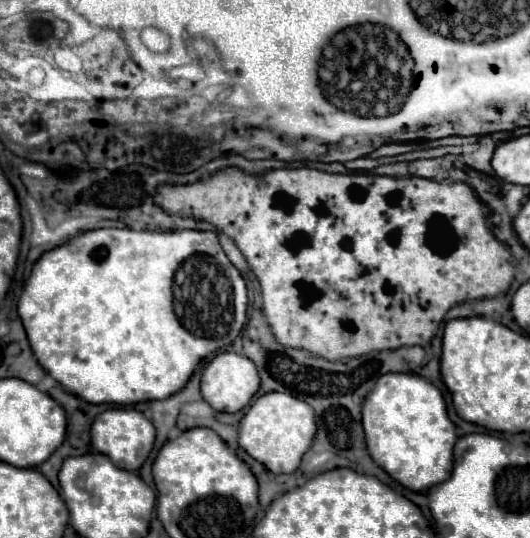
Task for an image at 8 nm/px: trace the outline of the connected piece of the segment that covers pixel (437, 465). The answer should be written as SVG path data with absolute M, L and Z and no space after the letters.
M415 373L381 375L363 403L363 429L371 459L403 487L425 493L431 485L449 479L455 425L447 417L441 391L423 377Z

